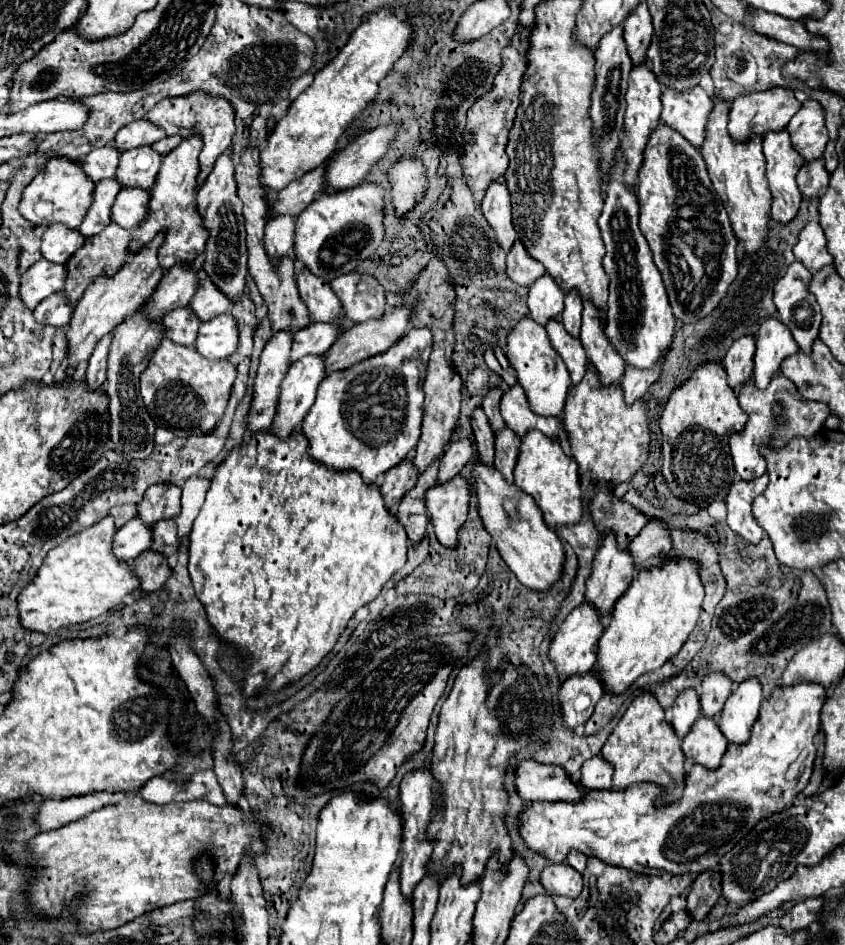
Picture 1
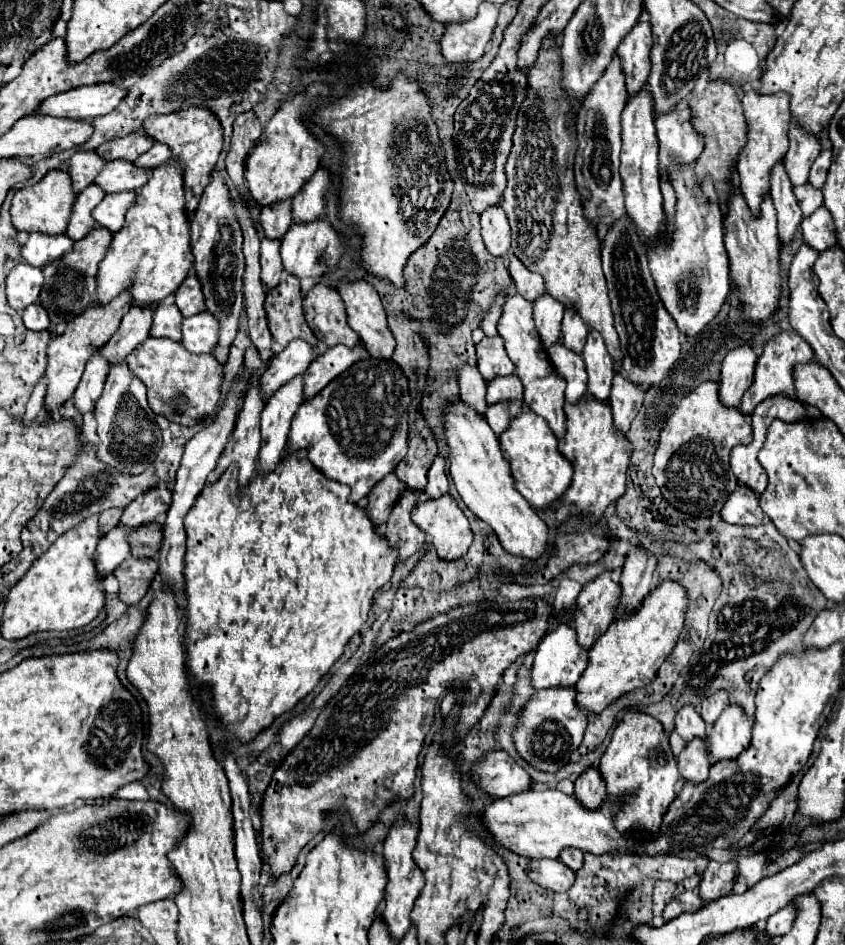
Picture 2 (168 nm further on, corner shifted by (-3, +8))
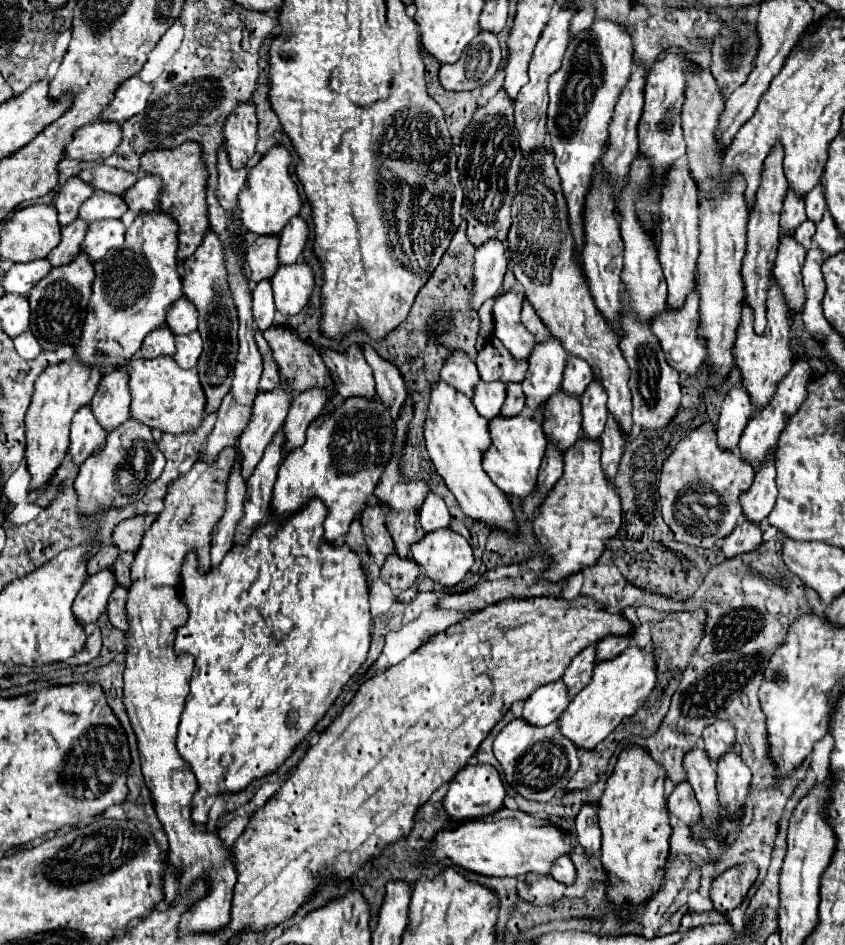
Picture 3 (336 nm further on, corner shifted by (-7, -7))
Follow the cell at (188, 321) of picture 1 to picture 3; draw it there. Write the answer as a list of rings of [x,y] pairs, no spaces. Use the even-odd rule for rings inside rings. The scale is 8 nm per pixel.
[[[167,324],[151,332],[147,340],[143,340],[139,356],[141,358],[155,358],[155,356],[173,356],[175,354],[175,334]]]

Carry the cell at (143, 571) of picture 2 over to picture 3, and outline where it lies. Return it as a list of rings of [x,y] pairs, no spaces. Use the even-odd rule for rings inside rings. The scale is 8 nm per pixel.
[[[117,586],[109,598],[109,604],[107,604],[107,614],[109,614],[109,620],[115,628],[119,630],[127,630],[129,628],[129,618],[127,618],[127,612],[125,612],[125,602],[127,602],[127,594],[129,594],[129,588],[125,586]]]

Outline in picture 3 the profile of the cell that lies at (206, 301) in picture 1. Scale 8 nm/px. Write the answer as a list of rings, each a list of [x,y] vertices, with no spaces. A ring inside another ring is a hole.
[[[179,298],[169,310],[167,310],[167,326],[173,330],[173,334],[191,334],[197,330],[197,312],[195,306],[183,298]]]

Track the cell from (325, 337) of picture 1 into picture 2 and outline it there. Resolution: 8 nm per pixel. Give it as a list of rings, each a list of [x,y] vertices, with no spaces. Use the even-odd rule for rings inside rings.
[[[295,339],[291,341],[279,355],[271,359],[265,373],[261,375],[261,397],[269,401],[269,397],[285,385],[285,381],[291,381],[293,377],[307,371],[309,363],[313,359],[313,349],[307,341]]]

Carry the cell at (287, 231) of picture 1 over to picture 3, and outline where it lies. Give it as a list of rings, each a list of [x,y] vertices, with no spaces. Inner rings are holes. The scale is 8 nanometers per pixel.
[[[261,280],[253,288],[253,316],[259,330],[265,330],[273,324],[275,300],[273,300],[273,288],[269,280]]]

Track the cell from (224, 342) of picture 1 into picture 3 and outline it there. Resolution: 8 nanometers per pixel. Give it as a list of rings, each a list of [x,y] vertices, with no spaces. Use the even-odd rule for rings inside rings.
[[[191,332],[187,336],[177,336],[175,346],[177,346],[177,352],[173,358],[177,360],[177,364],[181,368],[195,368],[199,362],[199,356],[203,352],[203,342],[201,342],[199,332]]]

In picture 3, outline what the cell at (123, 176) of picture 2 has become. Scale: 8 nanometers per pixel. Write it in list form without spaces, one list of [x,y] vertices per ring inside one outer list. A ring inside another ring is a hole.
[[[95,190],[93,196],[81,206],[79,218],[87,222],[105,220],[105,218],[121,218],[129,210],[123,194],[111,194],[111,192],[99,192]]]

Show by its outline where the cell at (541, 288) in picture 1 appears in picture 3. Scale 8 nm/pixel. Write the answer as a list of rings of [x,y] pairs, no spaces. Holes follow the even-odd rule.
[[[549,336],[537,344],[529,356],[529,370],[523,380],[523,392],[527,396],[527,408],[535,410],[539,404],[547,402],[561,386],[563,368],[567,362],[567,352],[561,340]]]

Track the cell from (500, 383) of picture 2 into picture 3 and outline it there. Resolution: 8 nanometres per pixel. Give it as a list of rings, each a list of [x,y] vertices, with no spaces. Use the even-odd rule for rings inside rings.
[[[479,382],[475,388],[473,404],[483,418],[493,420],[495,416],[499,416],[499,410],[501,410],[505,398],[507,398],[507,386],[503,382],[495,382],[495,384]]]

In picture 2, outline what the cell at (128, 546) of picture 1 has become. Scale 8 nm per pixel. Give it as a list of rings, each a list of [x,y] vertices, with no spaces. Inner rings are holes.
[[[115,527],[105,537],[101,537],[95,551],[95,569],[101,581],[131,555],[127,545],[127,531],[127,527]]]

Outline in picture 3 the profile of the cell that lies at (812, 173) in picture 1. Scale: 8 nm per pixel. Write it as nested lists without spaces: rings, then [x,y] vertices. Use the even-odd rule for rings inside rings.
[[[805,220],[805,222],[801,222],[799,224],[799,228],[795,228],[795,238],[799,238],[799,242],[809,250],[809,246],[811,246],[811,236],[815,234],[815,222],[813,220]]]

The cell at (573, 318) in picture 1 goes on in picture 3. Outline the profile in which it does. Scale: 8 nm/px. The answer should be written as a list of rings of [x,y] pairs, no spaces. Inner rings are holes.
[[[577,356],[567,358],[567,366],[563,372],[563,390],[569,394],[583,394],[587,384],[593,380],[593,368]]]

